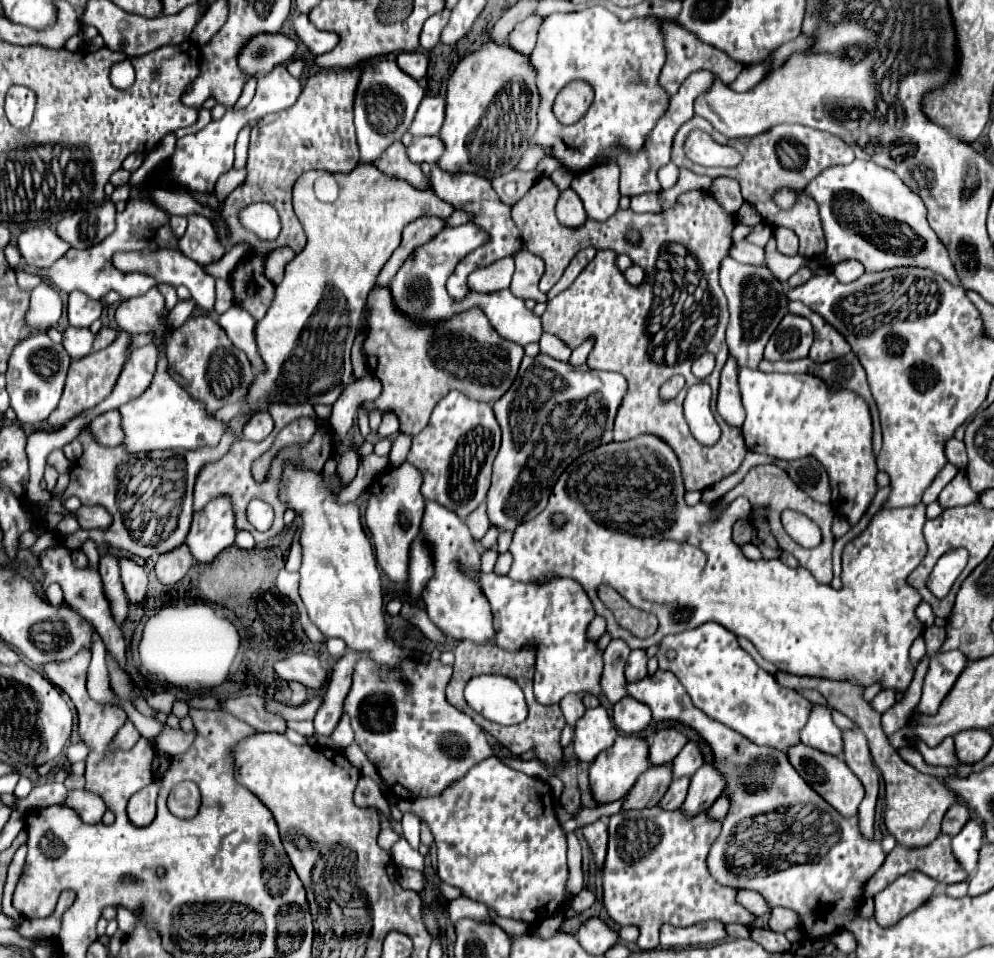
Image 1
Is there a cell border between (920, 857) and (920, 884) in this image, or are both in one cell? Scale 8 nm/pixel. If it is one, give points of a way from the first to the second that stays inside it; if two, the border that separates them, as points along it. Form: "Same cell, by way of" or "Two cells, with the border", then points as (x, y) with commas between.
Two cells, with the border (874, 898), (889, 884), (892, 884), (892, 881), (914, 871), (923, 872), (929, 878), (936, 880), (940, 886)

